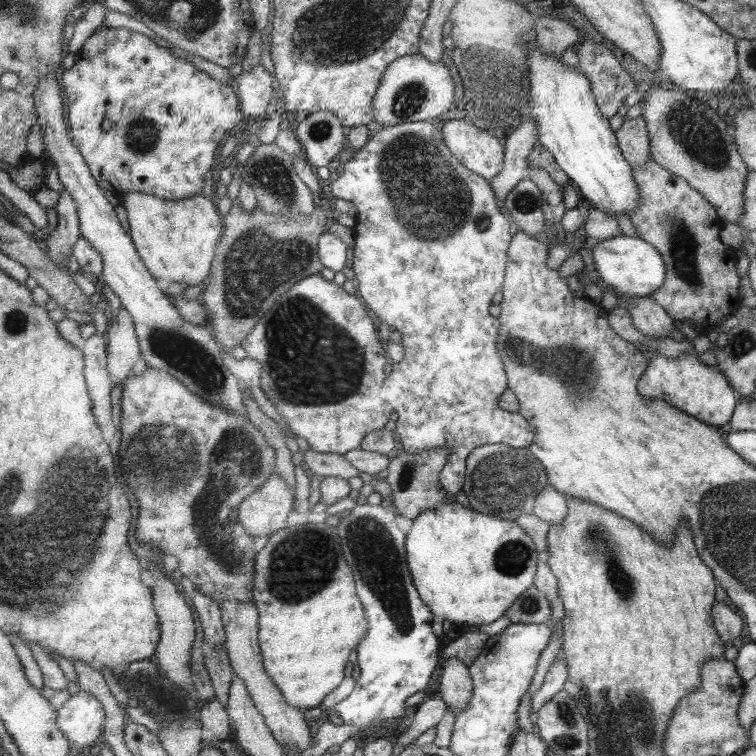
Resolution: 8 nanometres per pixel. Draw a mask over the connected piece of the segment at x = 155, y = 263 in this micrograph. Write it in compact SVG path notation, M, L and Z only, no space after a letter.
M139 191L123 193L118 199L119 205L127 213L129 234L136 243L137 254L141 262L148 267L154 279L170 280L170 282L185 282L186 286L203 285L209 274L209 262L213 261L215 244L219 244L221 234L221 218L209 196L205 194L193 195L179 200L166 201L165 199L148 195Z

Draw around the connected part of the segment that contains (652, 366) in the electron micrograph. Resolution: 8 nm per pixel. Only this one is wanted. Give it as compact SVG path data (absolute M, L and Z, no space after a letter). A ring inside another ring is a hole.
M680 354L674 359L655 356L650 358L648 369L640 377L636 388L645 398L668 402L680 411L685 411L693 418L718 428L729 422L733 409L739 404L736 391L715 367L705 365L698 360L697 354Z

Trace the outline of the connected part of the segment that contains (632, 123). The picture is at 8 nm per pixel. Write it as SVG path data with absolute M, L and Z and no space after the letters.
M641 116L633 120L623 117L623 123L616 130L615 136L629 166L643 166L645 161L652 159L649 155L648 129Z

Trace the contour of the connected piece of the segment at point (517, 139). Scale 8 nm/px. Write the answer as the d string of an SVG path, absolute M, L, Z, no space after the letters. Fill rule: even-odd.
M531 120L519 124L515 132L511 132L505 140L504 169L500 170L490 181L496 191L497 200L503 203L507 192L527 175L526 161L533 145L536 144L537 126Z

